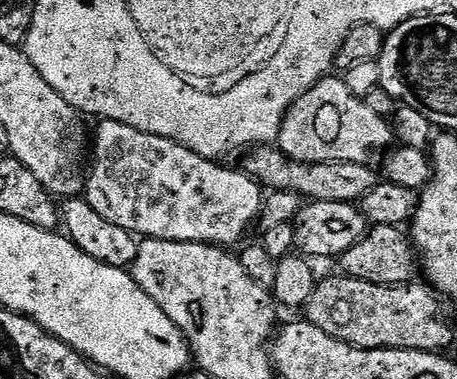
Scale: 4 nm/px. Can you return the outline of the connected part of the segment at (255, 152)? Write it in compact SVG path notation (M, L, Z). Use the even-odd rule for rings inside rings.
M263 144L249 151L250 159L244 165L245 173L249 174L255 182L261 184L267 191L296 192L304 200L311 202L352 202L361 203L372 188L376 188L380 181L380 174L377 169L374 170L366 162L297 162L292 160L286 154L283 154L274 144Z

